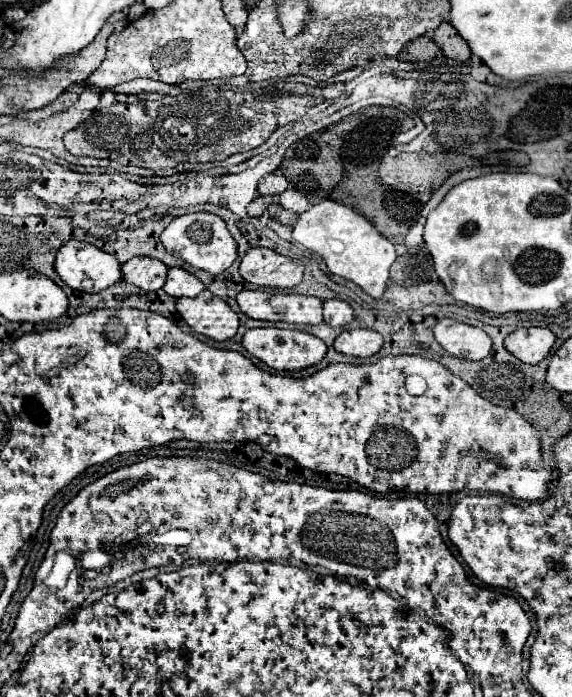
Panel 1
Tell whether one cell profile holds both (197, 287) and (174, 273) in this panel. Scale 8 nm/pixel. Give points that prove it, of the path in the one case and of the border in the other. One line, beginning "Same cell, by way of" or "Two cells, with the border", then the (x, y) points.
Same cell, by way of (186, 279)

